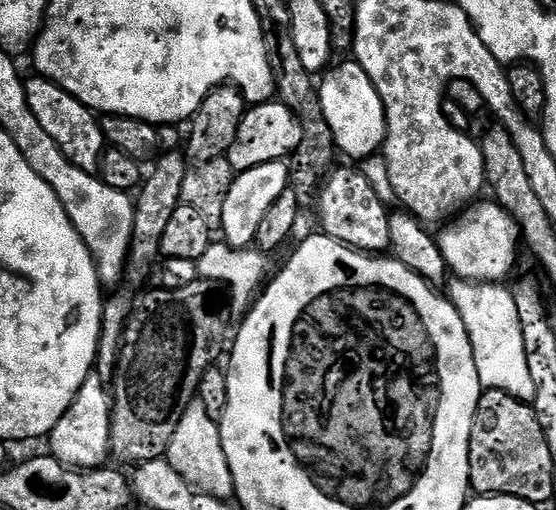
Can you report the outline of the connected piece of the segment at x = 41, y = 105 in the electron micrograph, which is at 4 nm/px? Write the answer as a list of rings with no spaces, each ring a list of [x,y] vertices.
[[[33,78],[25,80],[26,100],[28,109],[32,109],[32,117],[40,121],[40,129],[44,129],[44,133],[56,141],[60,153],[64,153],[72,165],[91,173],[97,172],[102,163],[102,153],[108,147],[99,116],[76,97],[69,95],[63,87],[57,87],[51,79]]]

